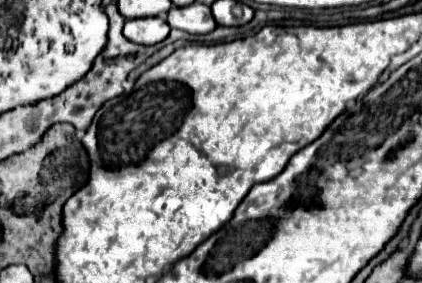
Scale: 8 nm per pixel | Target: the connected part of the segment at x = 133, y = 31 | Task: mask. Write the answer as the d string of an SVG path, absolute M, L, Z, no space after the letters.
M144 17L128 19L124 25L124 37L140 45L156 45L164 41L170 33L170 25L164 17Z

